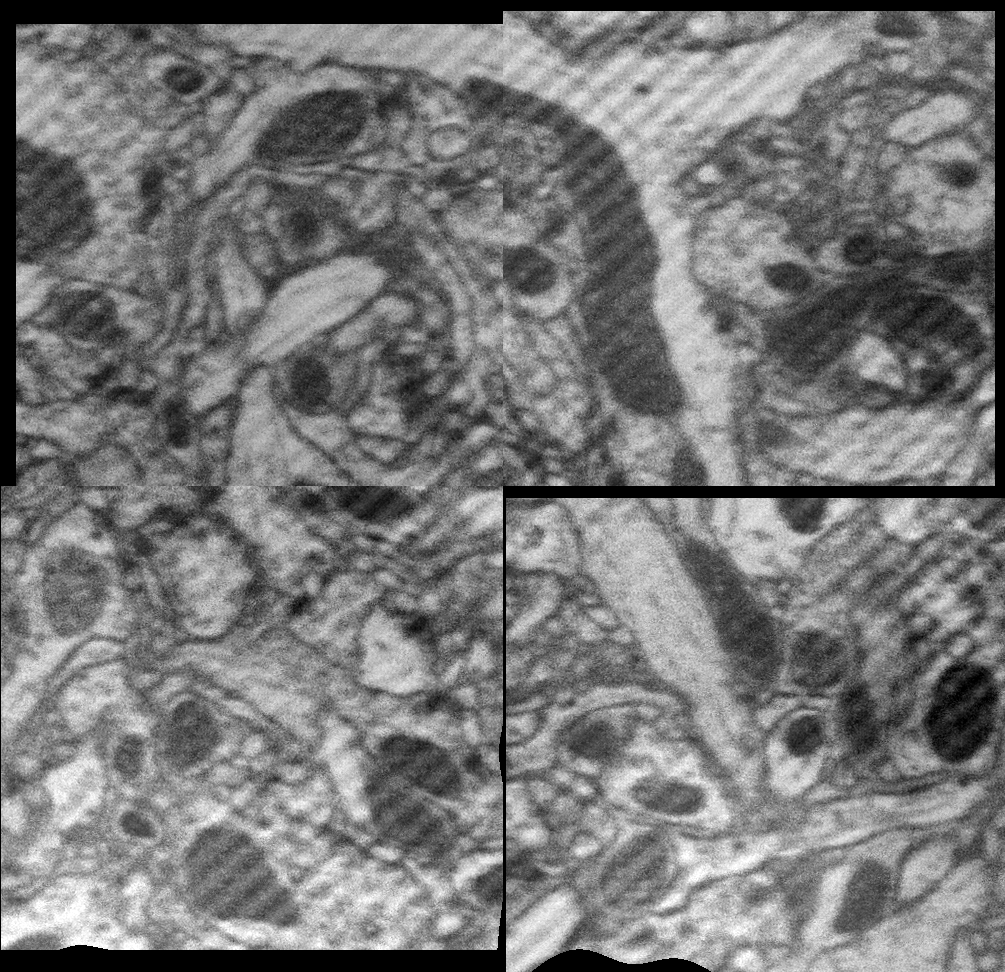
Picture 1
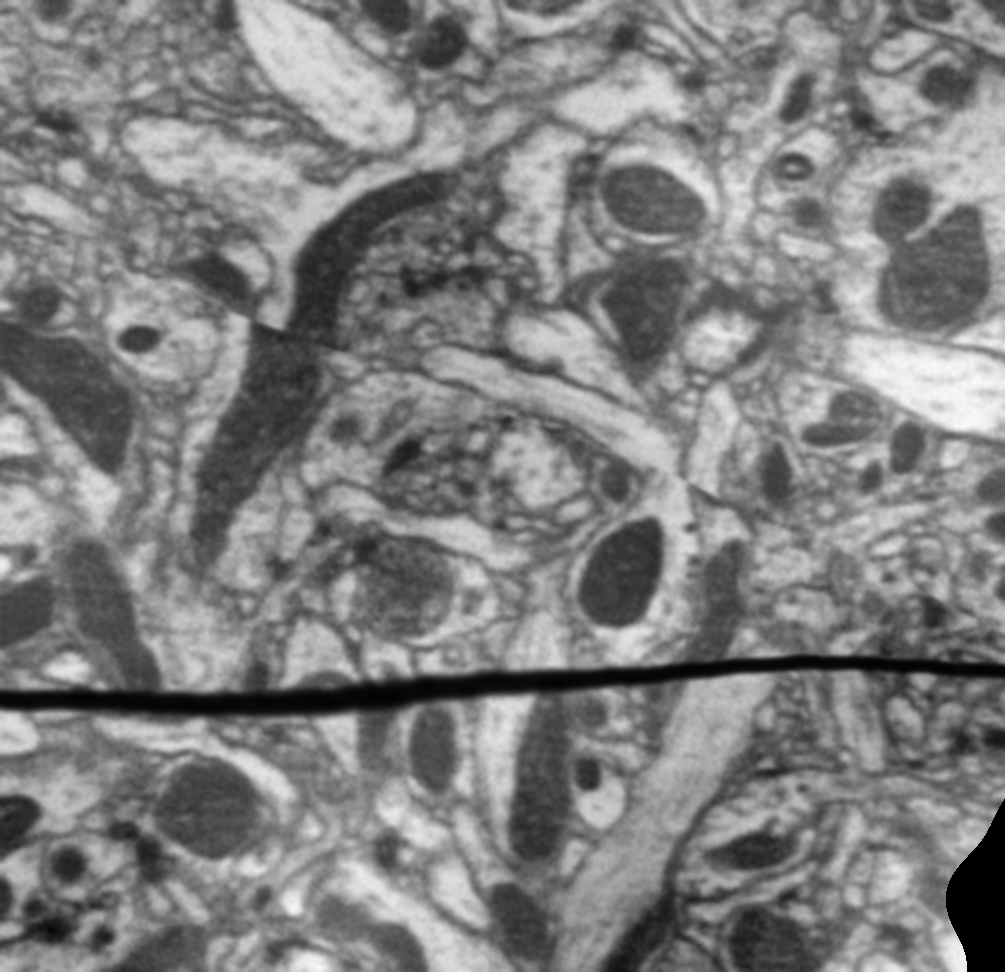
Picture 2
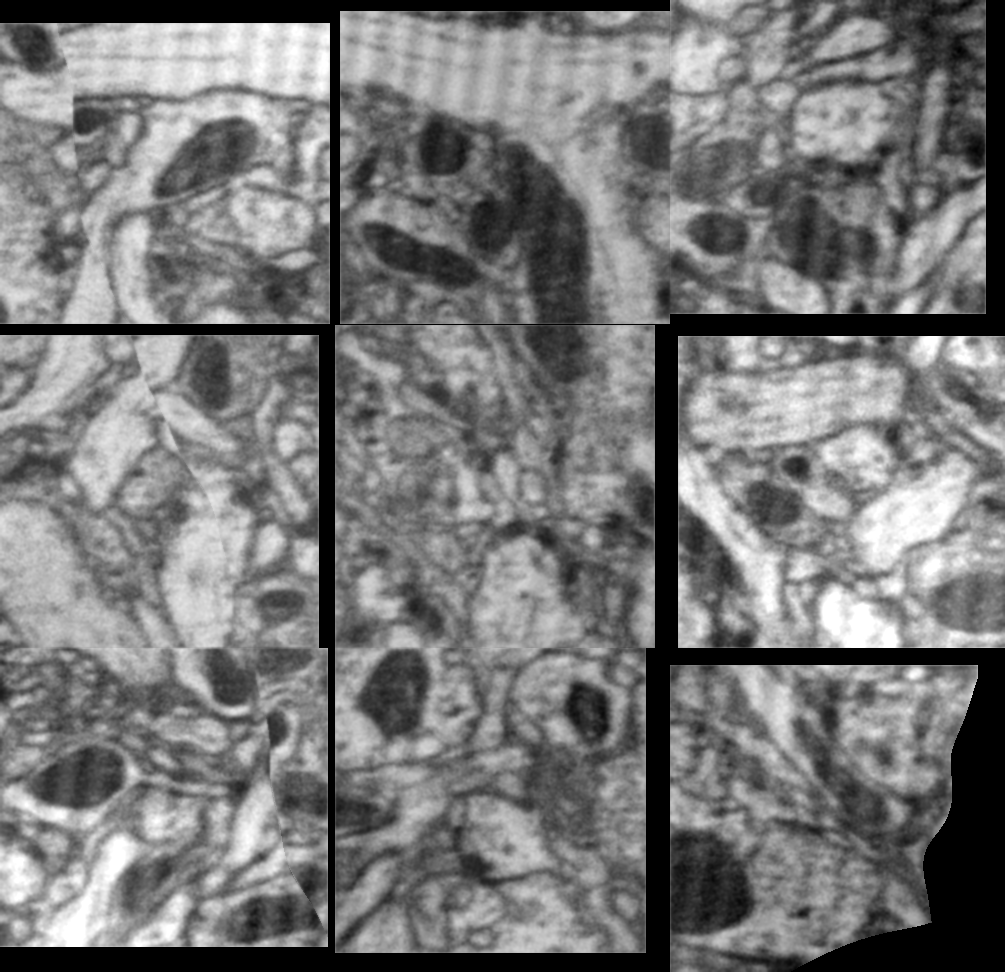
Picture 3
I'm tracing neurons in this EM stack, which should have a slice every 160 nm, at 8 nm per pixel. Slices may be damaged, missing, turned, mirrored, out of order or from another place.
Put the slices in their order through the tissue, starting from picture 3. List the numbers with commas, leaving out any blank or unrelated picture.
3, 1, 2

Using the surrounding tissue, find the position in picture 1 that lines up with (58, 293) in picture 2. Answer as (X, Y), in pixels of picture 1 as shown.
(844, 230)

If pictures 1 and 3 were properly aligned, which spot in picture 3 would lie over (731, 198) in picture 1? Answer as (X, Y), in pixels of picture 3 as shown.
(657, 173)

